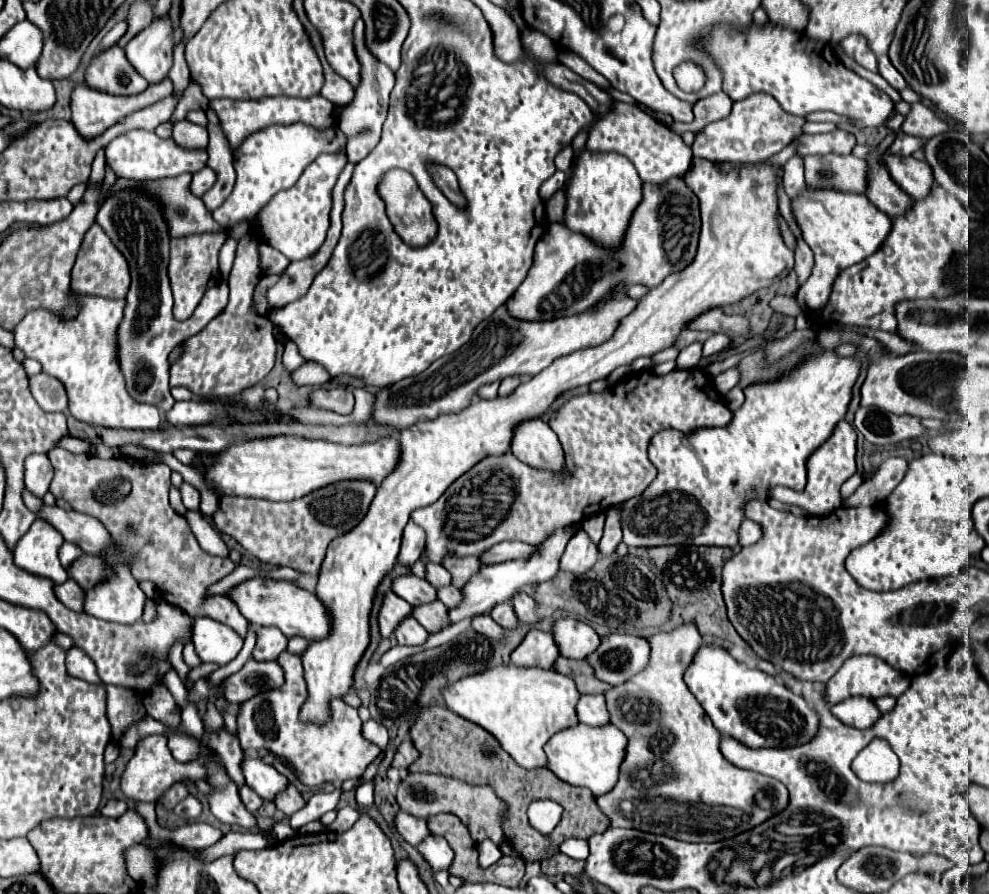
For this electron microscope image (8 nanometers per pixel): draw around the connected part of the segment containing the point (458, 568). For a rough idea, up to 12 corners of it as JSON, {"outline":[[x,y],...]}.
{"outline":[[447,557],[443,567],[463,589],[481,569],[479,557]]}

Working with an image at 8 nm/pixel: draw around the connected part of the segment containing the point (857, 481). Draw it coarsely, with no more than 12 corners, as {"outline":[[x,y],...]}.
{"outline":[[861,475],[853,477],[841,485],[841,499],[849,499],[861,483]]}

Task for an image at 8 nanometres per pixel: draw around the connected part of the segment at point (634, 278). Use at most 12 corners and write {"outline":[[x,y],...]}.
{"outline":[[645,183],[623,253],[563,221],[565,185],[525,281],[519,321],[579,315],[617,281],[657,287],[695,259],[699,201]]}

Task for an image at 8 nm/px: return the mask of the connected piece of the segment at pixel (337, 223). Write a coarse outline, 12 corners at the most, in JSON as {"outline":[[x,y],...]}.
{"outline":[[349,163],[333,189],[331,227],[321,249],[293,261],[267,289],[271,309],[301,299],[327,265],[339,235],[343,193],[351,181]]}

